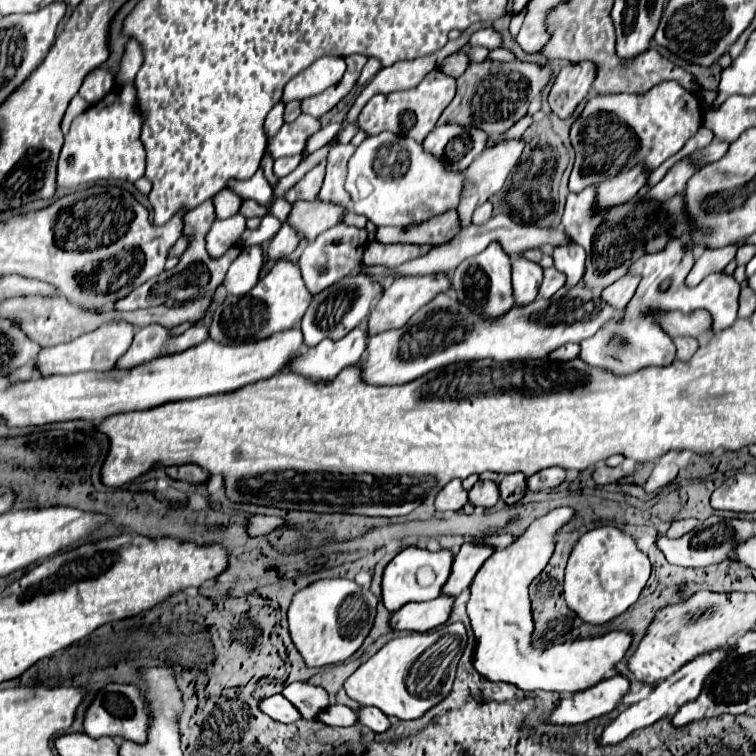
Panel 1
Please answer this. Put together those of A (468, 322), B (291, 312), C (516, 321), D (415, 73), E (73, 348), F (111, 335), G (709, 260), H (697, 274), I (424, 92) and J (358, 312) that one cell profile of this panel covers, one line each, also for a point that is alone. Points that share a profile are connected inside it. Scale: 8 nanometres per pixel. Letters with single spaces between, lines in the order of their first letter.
A C
B
D
E F
G H
I
J

